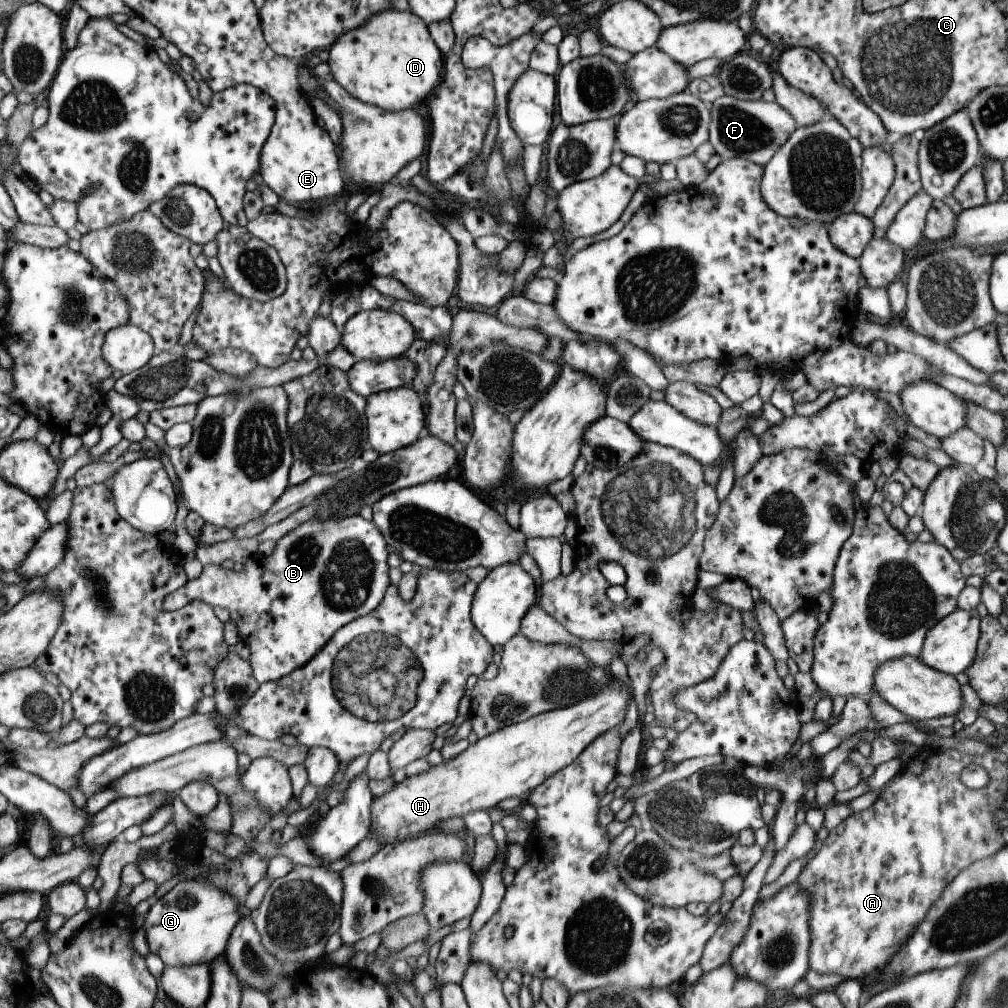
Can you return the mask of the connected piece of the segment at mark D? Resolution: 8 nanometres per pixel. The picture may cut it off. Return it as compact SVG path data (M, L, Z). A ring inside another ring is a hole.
M394 8L372 14L366 24L338 36L336 42L328 49L327 66L336 81L347 94L358 100L378 106L382 111L400 112L423 104L428 96L433 96L443 76L444 55L436 46L428 25L416 14L398 11Z

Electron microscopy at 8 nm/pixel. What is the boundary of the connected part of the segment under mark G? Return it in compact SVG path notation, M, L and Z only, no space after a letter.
M180 881L149 908L142 927L149 952L158 955L168 967L201 964L211 967L225 952L232 930L240 922L239 903L234 896L216 888L212 882Z

